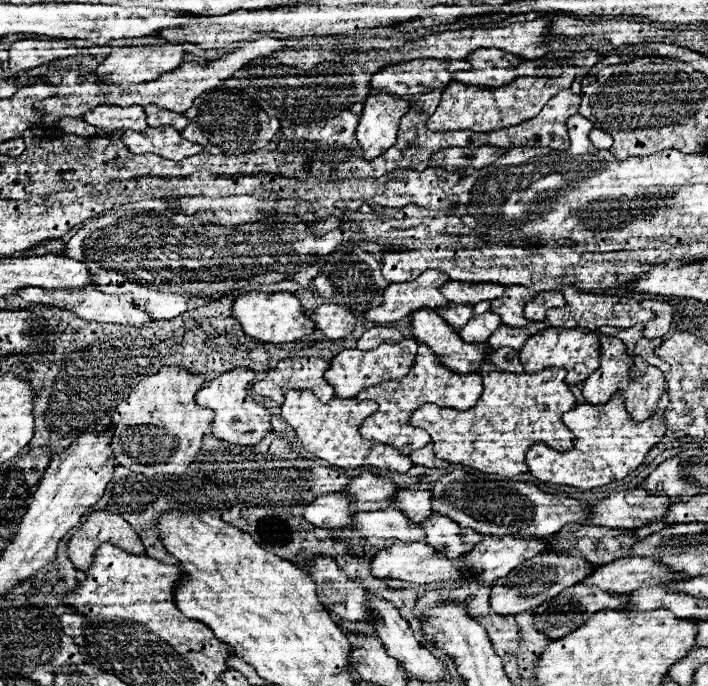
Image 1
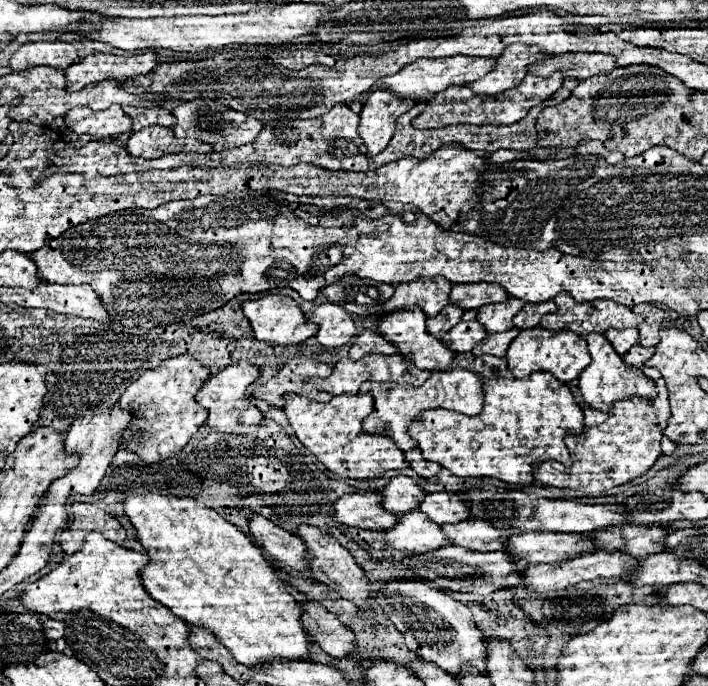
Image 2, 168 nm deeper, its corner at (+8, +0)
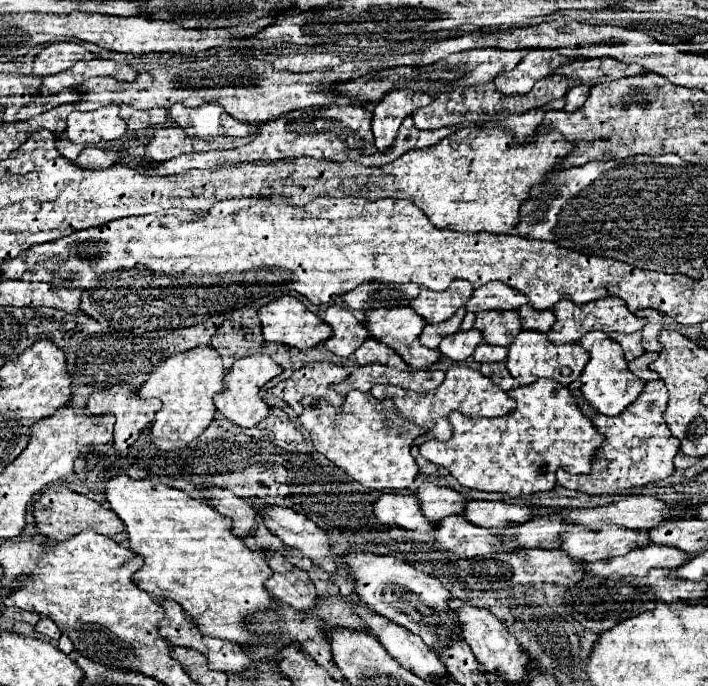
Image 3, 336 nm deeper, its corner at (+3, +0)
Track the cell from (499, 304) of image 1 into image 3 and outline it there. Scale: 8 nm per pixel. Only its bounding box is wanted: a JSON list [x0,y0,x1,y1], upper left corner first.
[473,310,521,346]

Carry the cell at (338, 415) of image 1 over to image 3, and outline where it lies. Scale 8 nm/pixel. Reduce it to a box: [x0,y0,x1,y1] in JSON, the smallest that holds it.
[301,390,425,492]

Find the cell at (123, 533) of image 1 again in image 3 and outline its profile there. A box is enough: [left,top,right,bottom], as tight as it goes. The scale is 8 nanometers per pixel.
[31,488,125,540]

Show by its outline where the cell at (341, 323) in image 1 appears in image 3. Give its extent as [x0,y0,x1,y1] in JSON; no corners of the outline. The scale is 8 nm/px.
[323,304,369,358]

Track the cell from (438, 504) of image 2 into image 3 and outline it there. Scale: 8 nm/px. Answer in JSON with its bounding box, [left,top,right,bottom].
[463,500,537,528]

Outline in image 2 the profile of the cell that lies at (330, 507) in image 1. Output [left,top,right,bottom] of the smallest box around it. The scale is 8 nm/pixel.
[332,492,396,530]

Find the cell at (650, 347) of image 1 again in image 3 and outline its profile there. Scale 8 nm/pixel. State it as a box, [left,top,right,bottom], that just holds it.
[629,354,655,380]

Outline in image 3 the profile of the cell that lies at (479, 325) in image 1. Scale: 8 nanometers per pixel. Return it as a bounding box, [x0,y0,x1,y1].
[439,330,483,362]

